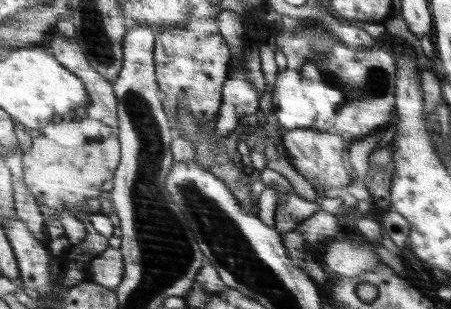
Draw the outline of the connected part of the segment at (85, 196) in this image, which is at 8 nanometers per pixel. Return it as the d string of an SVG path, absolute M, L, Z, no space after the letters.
M76 112L70 119L61 116L60 122L46 124L40 129L40 136L32 139L32 146L23 152L23 180L38 202L54 208L57 213L68 210L78 216L86 211L86 200L100 200L104 184L118 171L123 148L120 148L119 136L99 139L104 122L89 116L83 119Z

